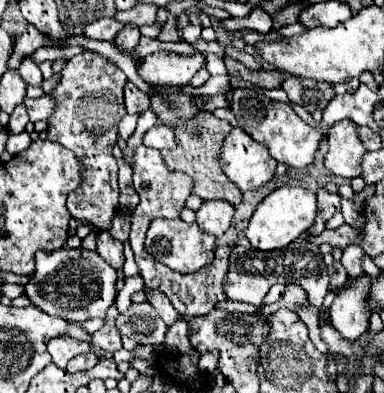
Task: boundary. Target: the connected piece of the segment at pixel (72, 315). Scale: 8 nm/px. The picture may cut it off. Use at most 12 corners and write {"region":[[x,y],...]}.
{"region":[[36,252],[26,296],[50,316],[106,318],[116,270],[98,252]]}

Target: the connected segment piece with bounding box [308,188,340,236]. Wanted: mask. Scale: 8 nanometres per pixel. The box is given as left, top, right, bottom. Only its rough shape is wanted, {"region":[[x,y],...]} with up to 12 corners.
{"region":[[318,190],[318,216],[308,234],[318,236],[336,212],[340,196]]}

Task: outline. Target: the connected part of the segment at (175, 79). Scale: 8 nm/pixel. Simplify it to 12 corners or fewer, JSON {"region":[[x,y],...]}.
{"region":[[156,52],[138,74],[148,84],[184,86],[200,68],[202,52]]}

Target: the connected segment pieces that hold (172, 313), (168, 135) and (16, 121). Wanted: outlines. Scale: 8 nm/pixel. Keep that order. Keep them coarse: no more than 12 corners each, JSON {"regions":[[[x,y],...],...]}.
{"regions":[[[158,290],[152,294],[148,302],[156,308],[160,318],[172,326],[182,316],[174,310],[170,300]],[[156,124],[144,136],[144,146],[176,148],[170,126]],[[24,102],[10,114],[8,132],[24,132],[28,124],[28,110]]]}

